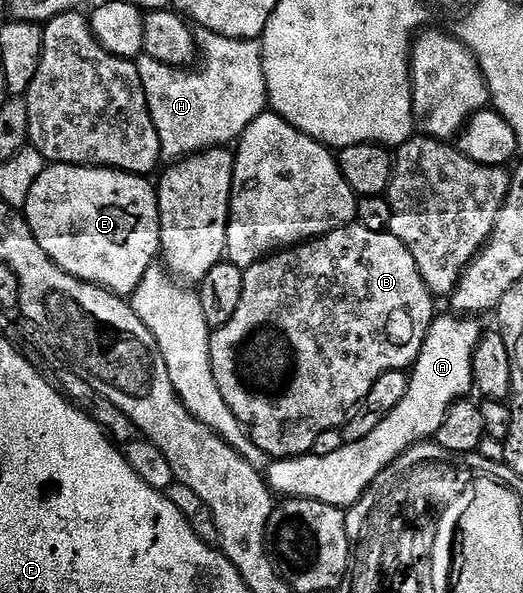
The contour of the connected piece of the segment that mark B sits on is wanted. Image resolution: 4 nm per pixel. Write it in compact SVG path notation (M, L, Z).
M353 222L324 236L317 236L315 240L305 240L302 244L273 252L254 266L244 269L242 302L238 302L234 318L230 318L226 326L212 332L212 369L222 390L222 398L226 398L226 406L234 410L238 422L242 422L242 426L248 431L249 438L269 458L291 458L311 453L311 447L317 437L327 431L343 429L366 398L366 394L370 394L370 386L374 386L374 382L378 382L382 374L411 369L426 342L426 334L432 321L438 315L435 303L437 304L437 301L431 290L426 286L426 282L422 282L422 274L418 274L418 262L414 262L414 254L410 254L410 250L406 250L406 246L402 246L402 242L398 242L398 238L394 238L394 234L389 231L366 230L366 226Z

